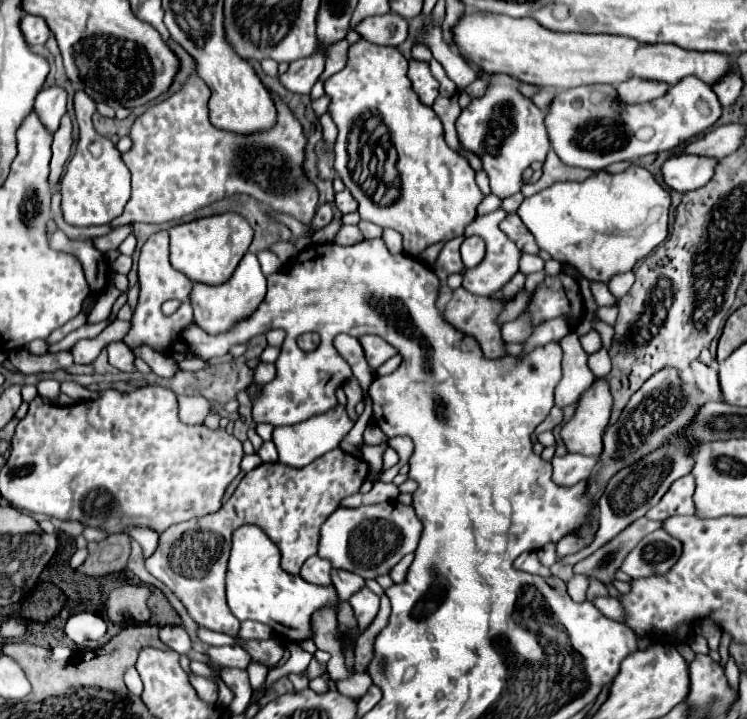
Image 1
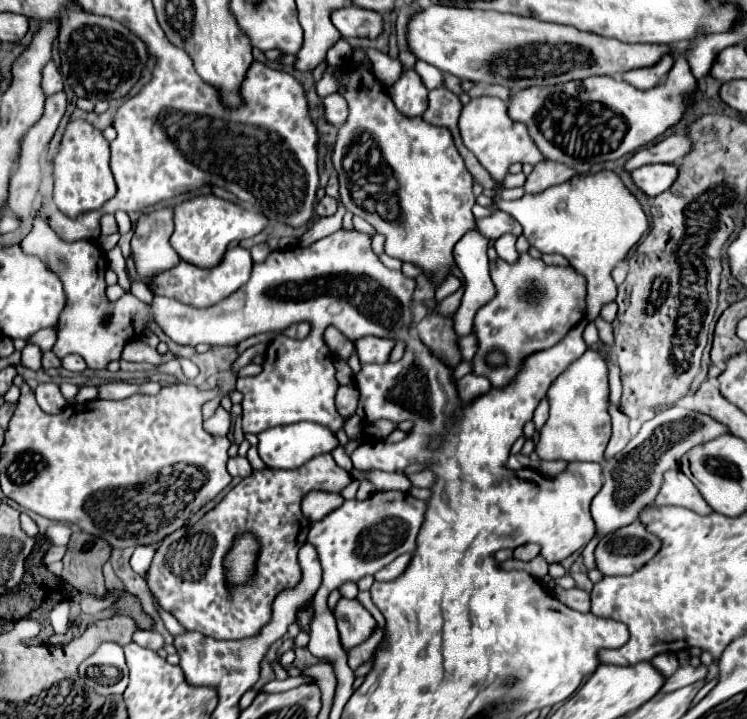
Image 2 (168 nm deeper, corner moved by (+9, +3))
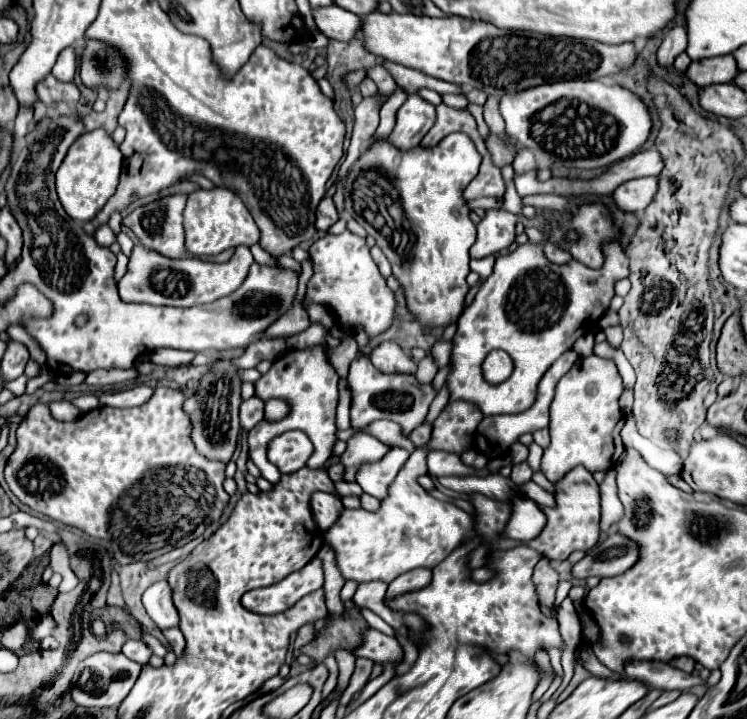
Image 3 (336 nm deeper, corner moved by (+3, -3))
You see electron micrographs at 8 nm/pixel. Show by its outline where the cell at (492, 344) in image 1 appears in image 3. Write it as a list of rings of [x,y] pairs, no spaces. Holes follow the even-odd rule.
[[[427,356],[427,358],[423,358],[421,362],[419,362],[419,370],[417,370],[417,374],[415,374],[415,378],[417,378],[417,382],[423,386],[423,384],[429,384],[433,378],[435,378],[435,362],[431,362],[431,358]]]

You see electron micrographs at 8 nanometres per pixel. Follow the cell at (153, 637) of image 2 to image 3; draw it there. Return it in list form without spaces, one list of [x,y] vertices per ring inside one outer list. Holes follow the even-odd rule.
[[[127,640],[127,642],[123,644],[121,652],[123,652],[127,658],[131,658],[131,660],[135,660],[135,662],[139,662],[139,664],[147,664],[149,658],[151,658],[151,650],[149,650],[147,644],[141,642],[141,640]]]

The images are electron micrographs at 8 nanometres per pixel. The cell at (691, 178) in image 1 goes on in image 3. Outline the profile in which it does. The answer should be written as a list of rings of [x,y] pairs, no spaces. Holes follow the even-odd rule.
[[[637,178],[615,188],[613,202],[621,212],[641,212],[645,210],[657,190],[657,178]]]

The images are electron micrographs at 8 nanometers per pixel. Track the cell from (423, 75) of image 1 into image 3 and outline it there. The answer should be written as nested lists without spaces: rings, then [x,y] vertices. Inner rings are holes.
[[[413,94],[397,110],[395,128],[391,130],[387,140],[399,150],[411,150],[419,146],[419,142],[433,124],[435,124],[435,106],[425,102],[421,96]]]

